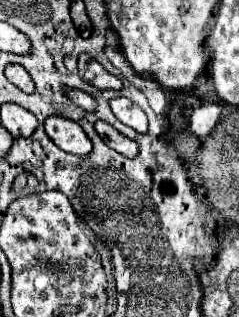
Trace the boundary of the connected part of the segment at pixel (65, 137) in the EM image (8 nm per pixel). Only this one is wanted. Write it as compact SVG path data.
M54 115L54 117L48 117L44 121L44 127L46 127L48 137L62 151L78 155L78 157L84 157L84 155L88 155L92 151L90 139L86 137L86 133L82 131L82 127L76 121L60 117L60 115Z

